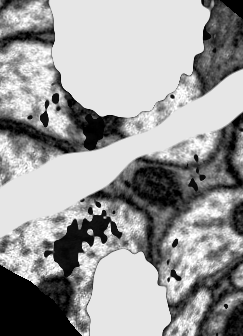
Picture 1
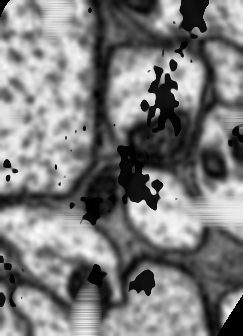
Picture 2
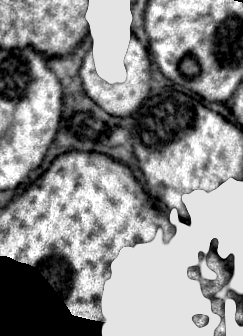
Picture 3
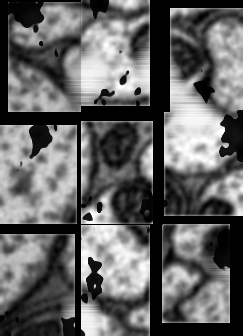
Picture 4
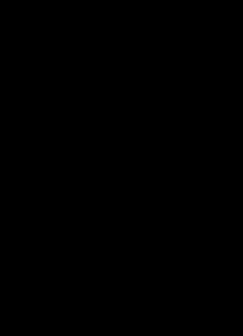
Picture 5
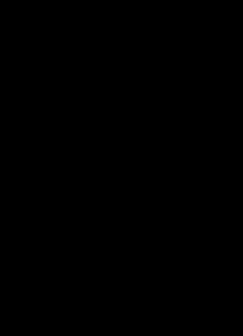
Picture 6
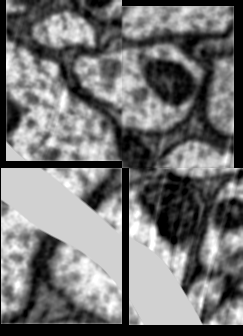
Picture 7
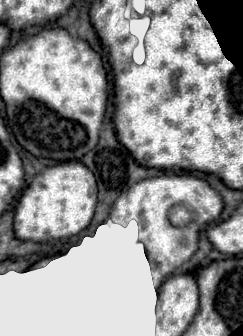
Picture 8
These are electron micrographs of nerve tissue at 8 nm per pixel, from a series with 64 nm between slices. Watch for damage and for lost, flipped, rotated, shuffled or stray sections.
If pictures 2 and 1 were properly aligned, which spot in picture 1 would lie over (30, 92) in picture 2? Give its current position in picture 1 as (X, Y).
(39, 241)

